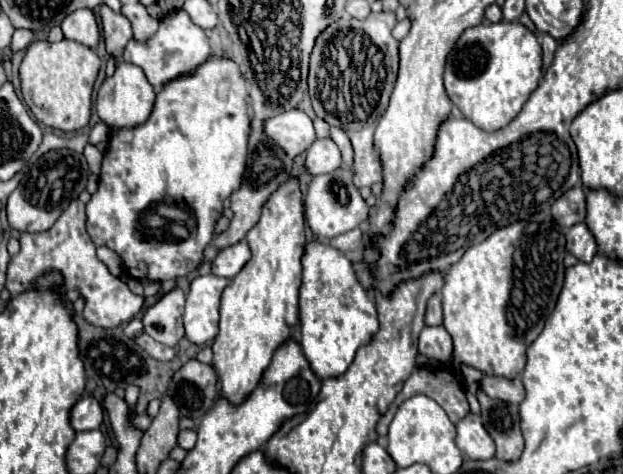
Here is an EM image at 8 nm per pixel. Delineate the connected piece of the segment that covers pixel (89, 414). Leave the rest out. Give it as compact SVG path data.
M84 396L72 406L70 424L72 424L72 428L76 432L80 432L80 430L96 430L102 424L102 416L104 416L104 410L102 410L100 402L90 398L90 396Z

